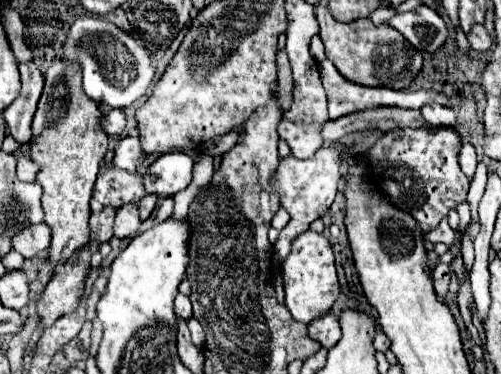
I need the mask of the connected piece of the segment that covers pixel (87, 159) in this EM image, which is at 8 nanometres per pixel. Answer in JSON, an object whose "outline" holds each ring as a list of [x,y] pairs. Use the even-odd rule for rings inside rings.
{"outline":[[[54,60],[46,70],[46,84],[32,122],[30,140],[30,160],[40,166],[36,182],[44,188],[44,222],[52,230],[52,242],[48,248],[48,262],[52,268],[66,264],[76,250],[88,244],[90,198],[100,162],[108,148],[108,136],[98,126],[100,116],[100,104],[82,96],[82,74],[78,68],[62,68],[62,64]]]}

